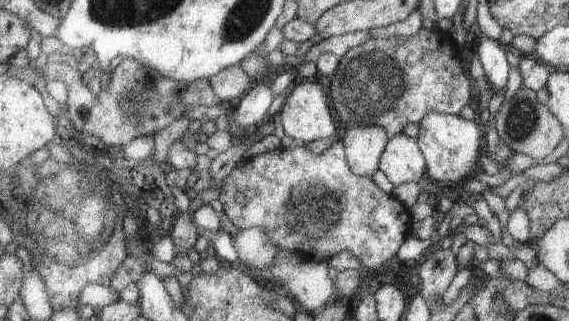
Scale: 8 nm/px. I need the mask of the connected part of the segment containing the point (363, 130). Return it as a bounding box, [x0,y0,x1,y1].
[342,125,389,177]

